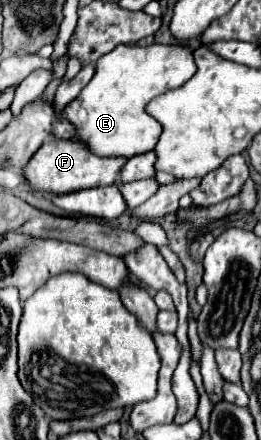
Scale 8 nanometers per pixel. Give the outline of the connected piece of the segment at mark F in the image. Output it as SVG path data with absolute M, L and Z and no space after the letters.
M47 138L43 146L31 156L27 166L21 168L23 180L31 194L71 194L77 190L87 190L95 186L109 186L117 180L125 158L101 158L89 152L79 140L55 142Z

